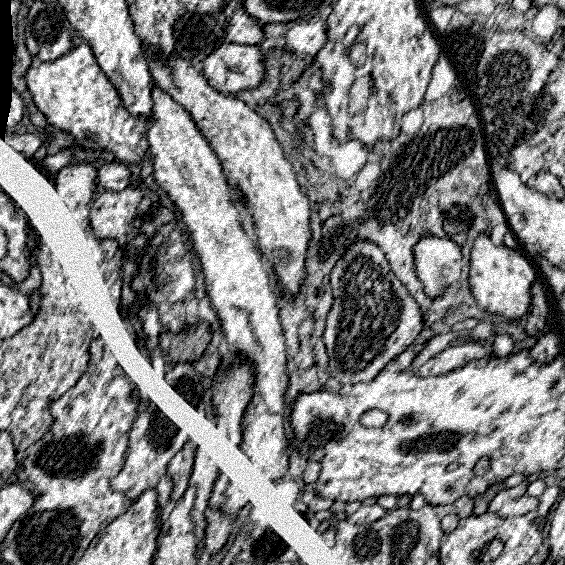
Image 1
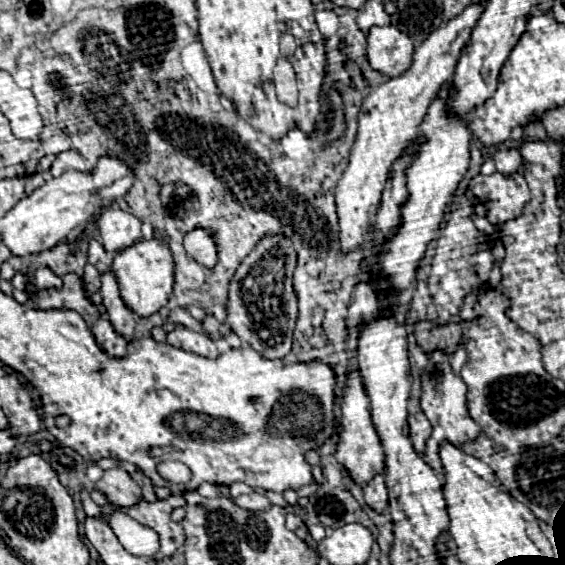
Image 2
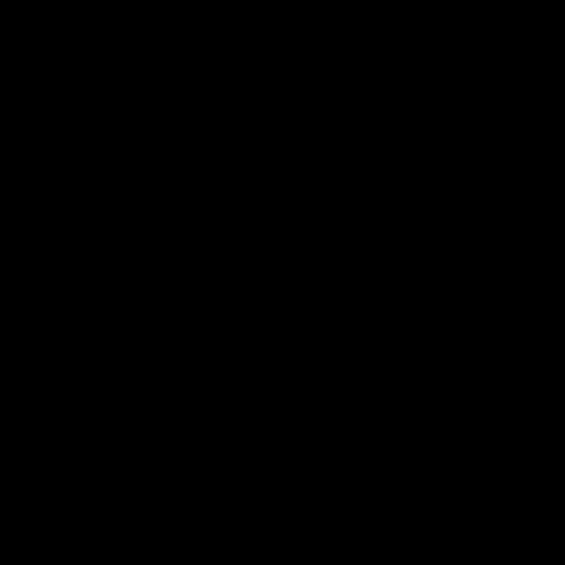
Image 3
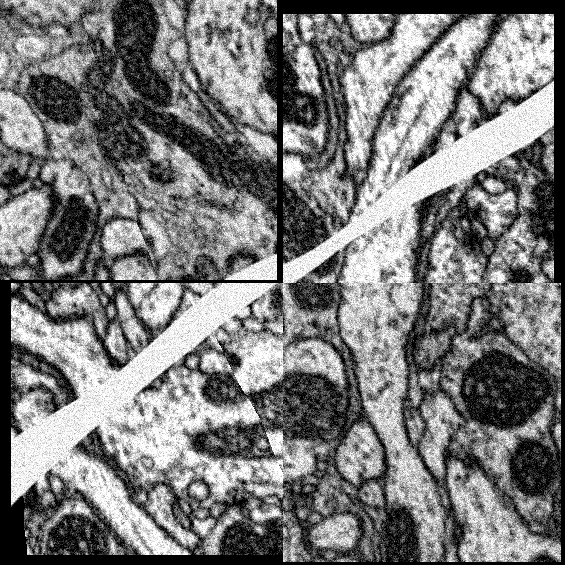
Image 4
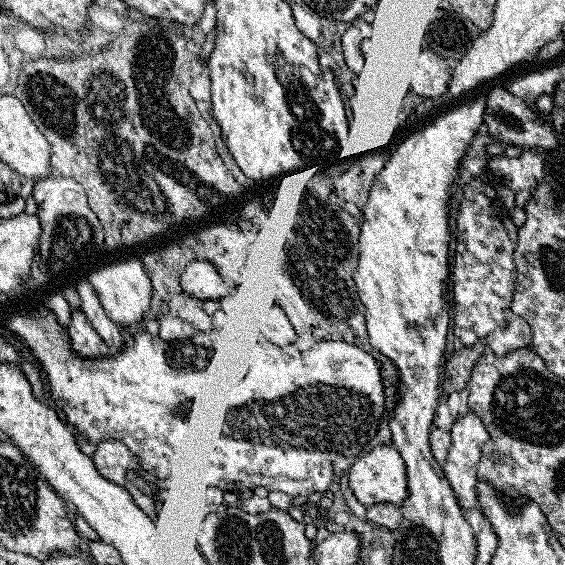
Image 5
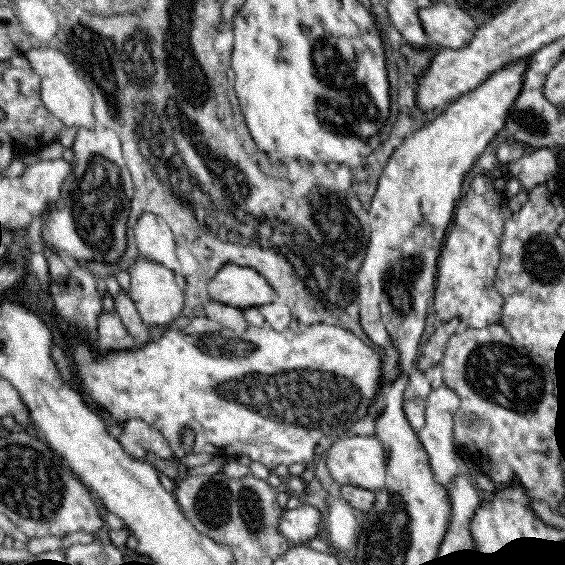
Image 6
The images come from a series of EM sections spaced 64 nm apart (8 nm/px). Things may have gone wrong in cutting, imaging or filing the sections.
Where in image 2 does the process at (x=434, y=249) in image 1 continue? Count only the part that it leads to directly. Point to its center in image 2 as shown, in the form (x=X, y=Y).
(x=199, y=244)

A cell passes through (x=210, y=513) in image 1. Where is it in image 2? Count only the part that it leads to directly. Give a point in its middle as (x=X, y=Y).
(x=376, y=495)

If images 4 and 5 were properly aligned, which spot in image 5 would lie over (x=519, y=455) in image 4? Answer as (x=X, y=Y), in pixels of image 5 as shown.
(x=554, y=468)

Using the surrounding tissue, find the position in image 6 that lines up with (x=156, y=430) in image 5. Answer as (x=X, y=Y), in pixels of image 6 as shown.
(x=179, y=408)

